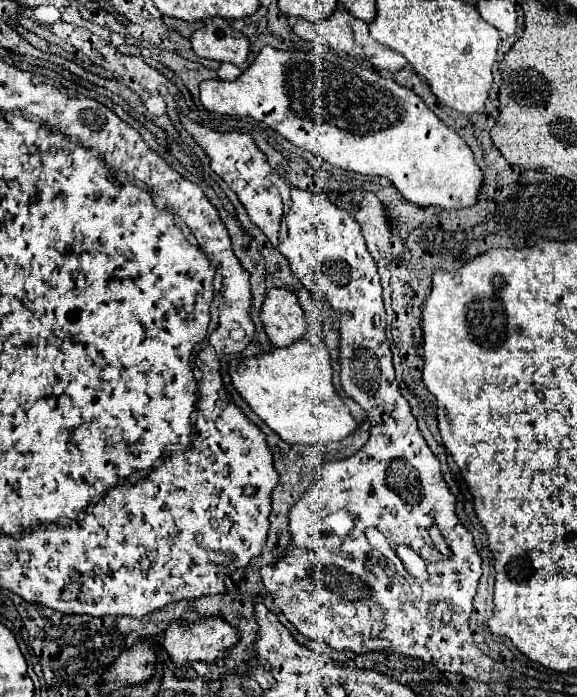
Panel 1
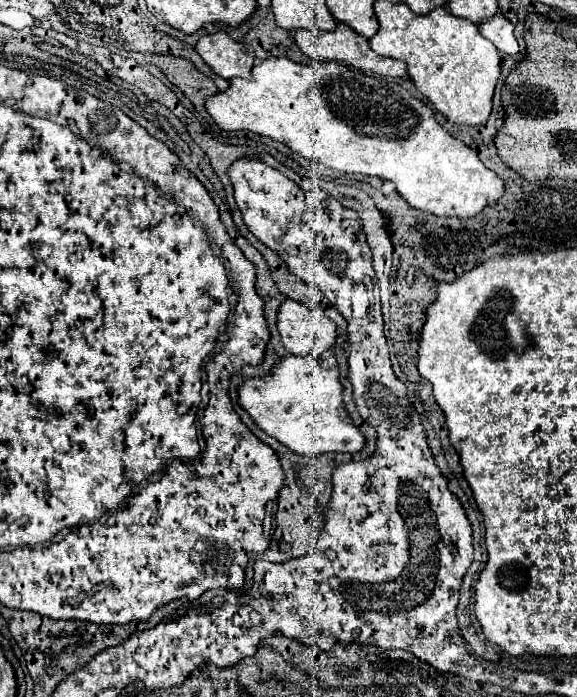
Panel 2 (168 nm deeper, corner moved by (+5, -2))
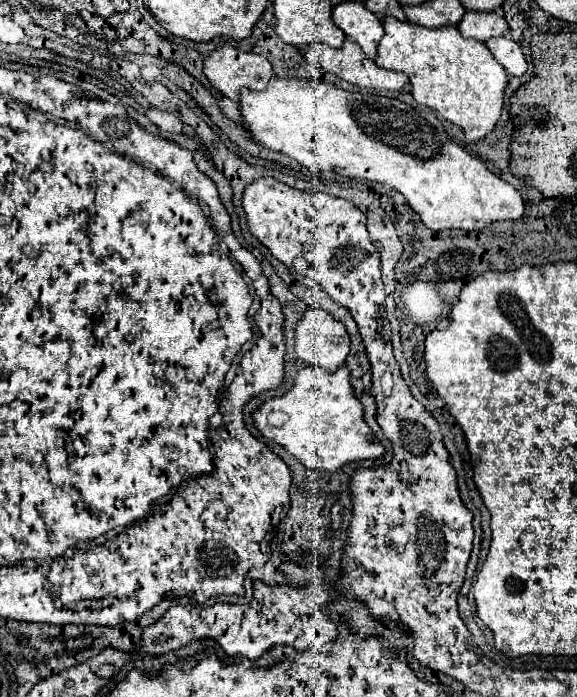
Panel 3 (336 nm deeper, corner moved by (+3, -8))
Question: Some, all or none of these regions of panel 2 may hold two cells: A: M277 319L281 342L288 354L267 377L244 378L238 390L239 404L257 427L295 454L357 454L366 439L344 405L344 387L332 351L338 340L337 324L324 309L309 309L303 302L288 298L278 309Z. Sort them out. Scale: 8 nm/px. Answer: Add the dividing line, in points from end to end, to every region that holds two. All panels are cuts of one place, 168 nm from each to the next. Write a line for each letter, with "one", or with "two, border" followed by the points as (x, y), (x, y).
A: two, border (331, 350), (328, 349), (316, 356), (314, 354), (305, 356), (288, 354)

